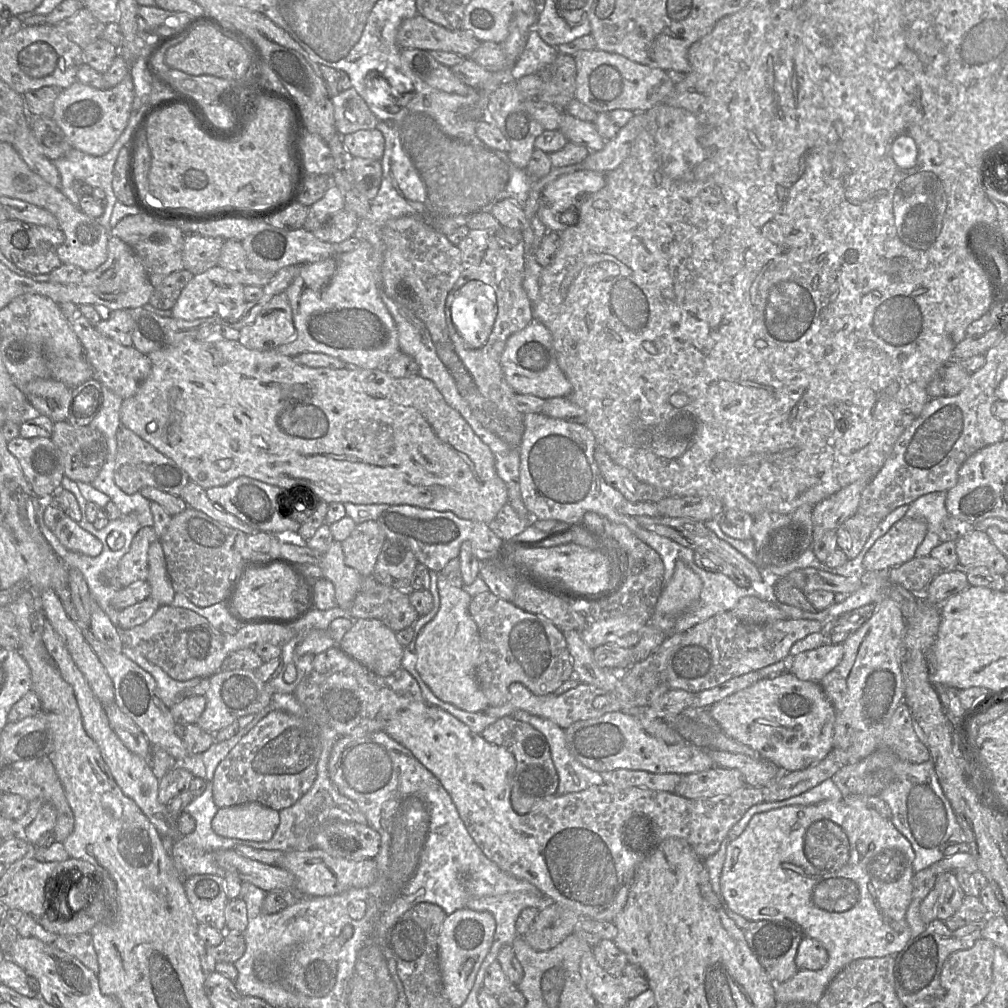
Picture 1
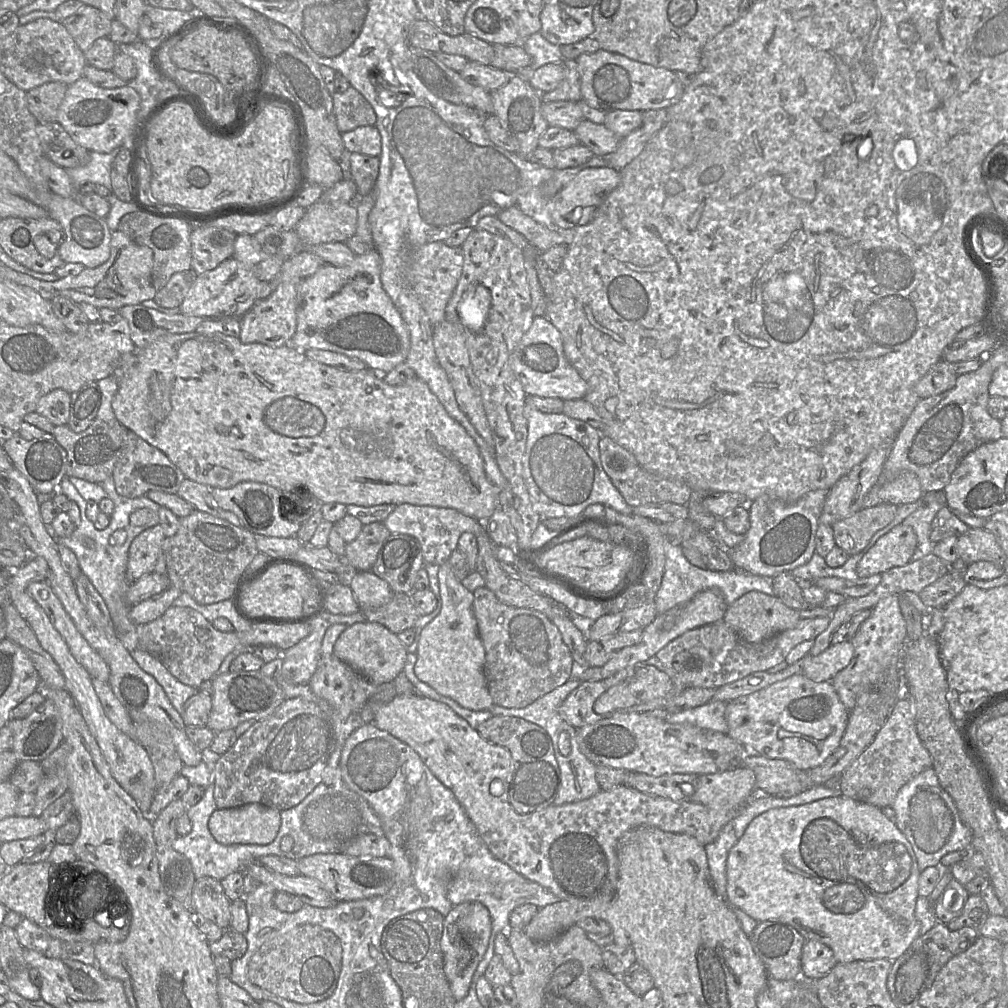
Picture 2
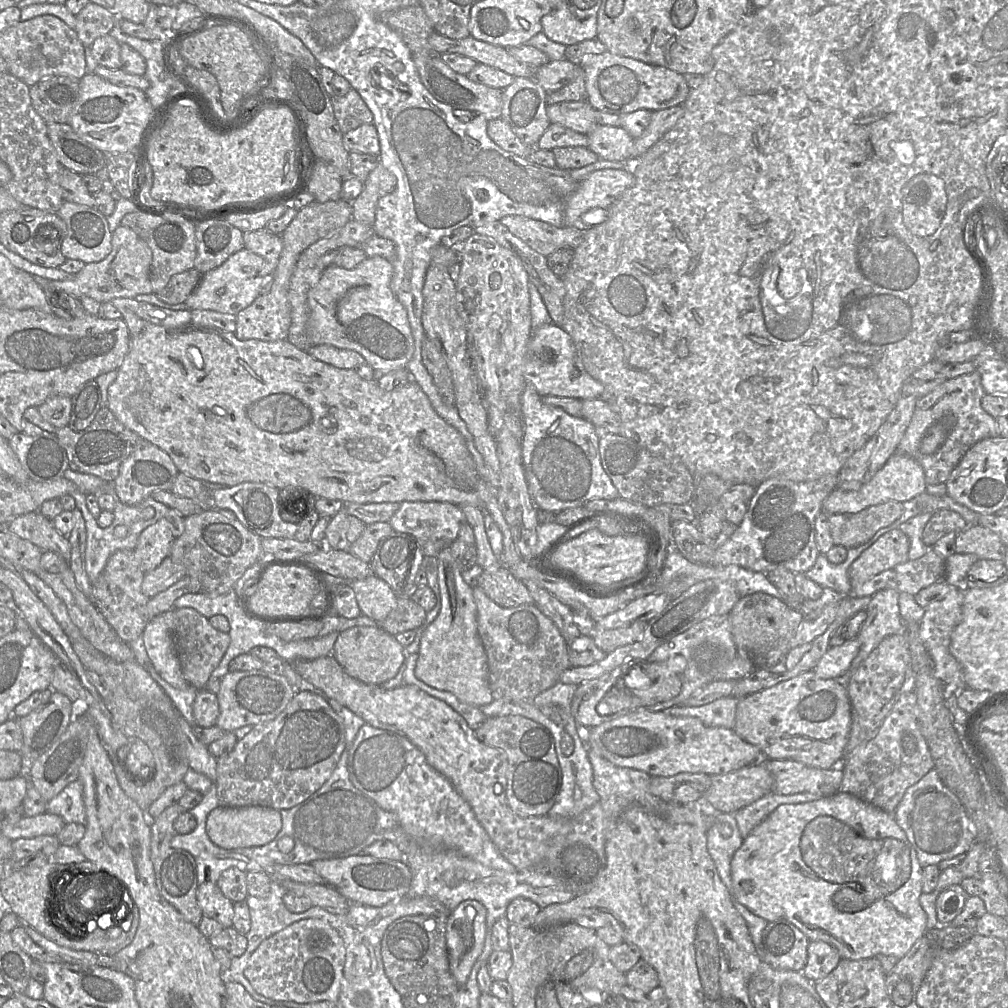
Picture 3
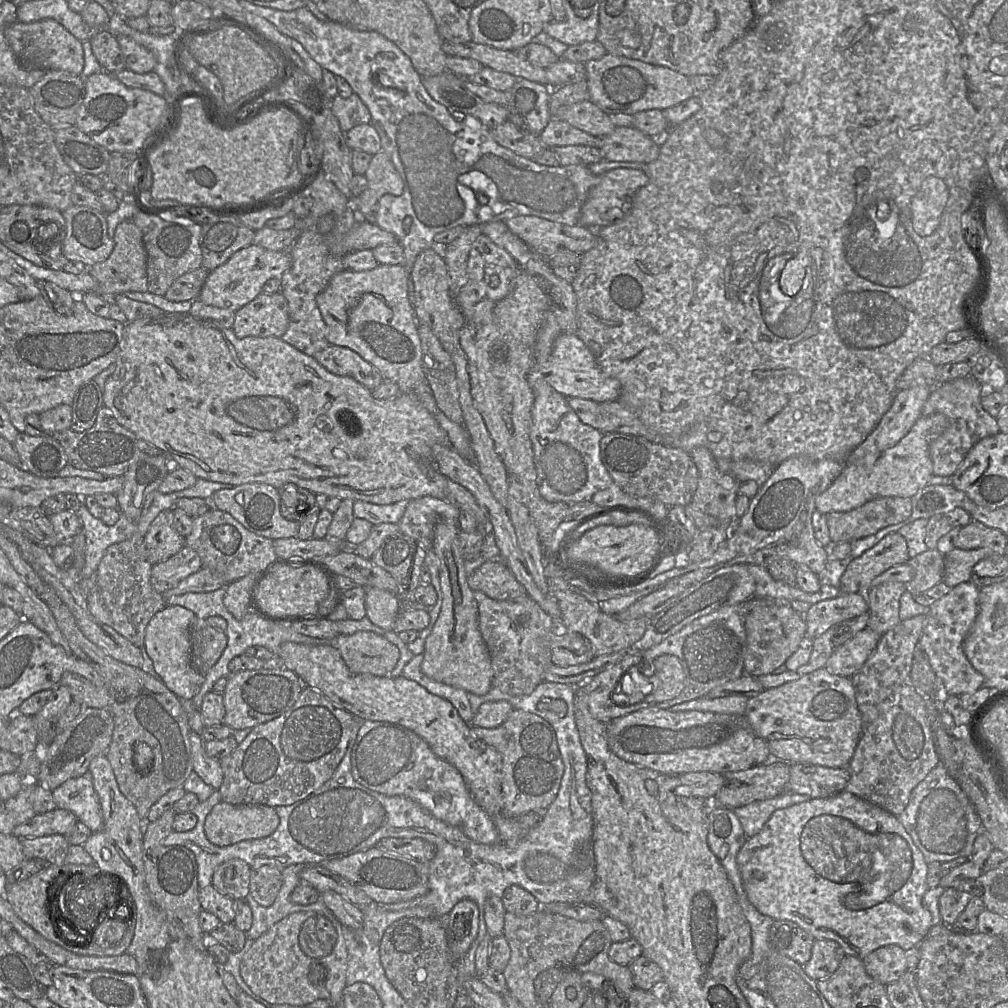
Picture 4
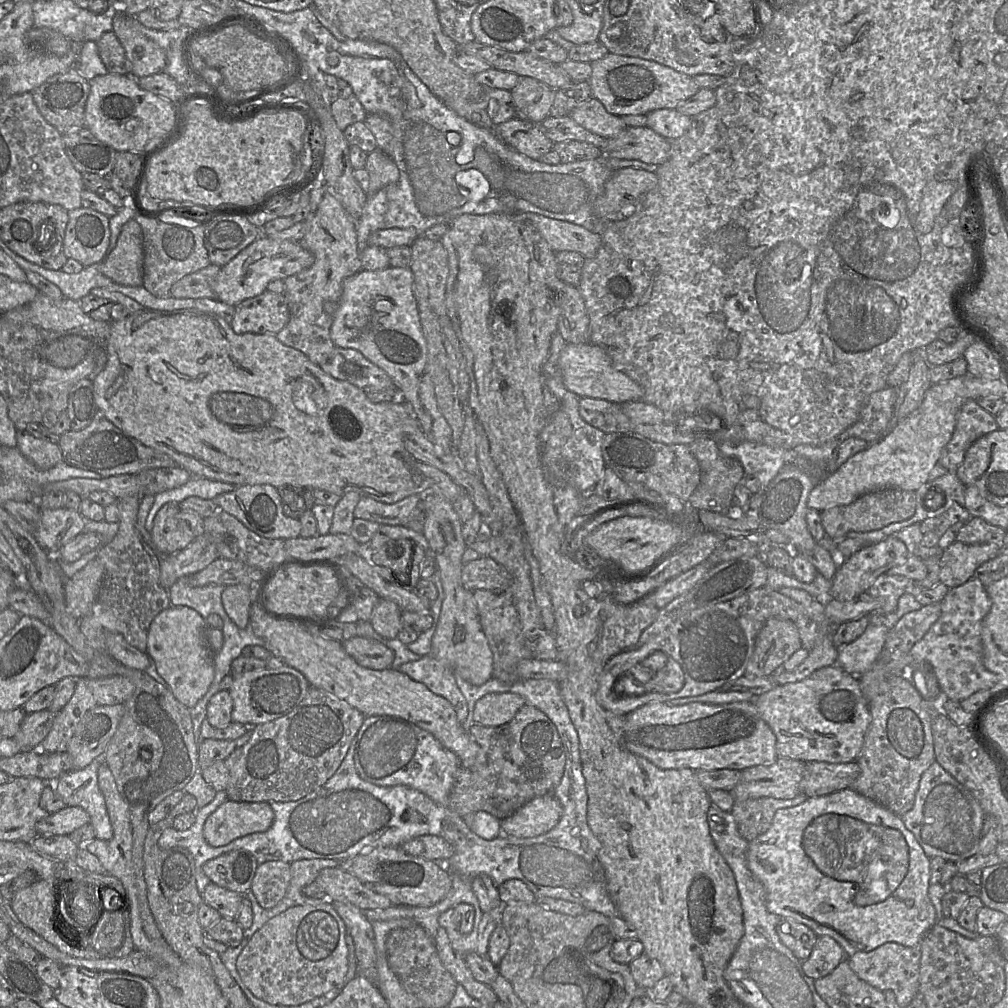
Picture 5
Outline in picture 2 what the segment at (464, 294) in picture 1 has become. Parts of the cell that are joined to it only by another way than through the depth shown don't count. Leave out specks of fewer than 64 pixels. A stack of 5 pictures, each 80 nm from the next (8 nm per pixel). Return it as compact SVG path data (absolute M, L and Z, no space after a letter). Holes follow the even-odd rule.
M472 284L464 293L457 312L462 325L478 333L485 324L491 306L491 292L482 284Z

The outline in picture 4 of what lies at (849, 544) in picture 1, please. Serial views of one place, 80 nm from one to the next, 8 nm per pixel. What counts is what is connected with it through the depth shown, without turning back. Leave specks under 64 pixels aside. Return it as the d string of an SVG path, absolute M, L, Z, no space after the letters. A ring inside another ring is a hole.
M879 497L847 512L826 514L832 544L851 542L907 519L912 513L911 498Z

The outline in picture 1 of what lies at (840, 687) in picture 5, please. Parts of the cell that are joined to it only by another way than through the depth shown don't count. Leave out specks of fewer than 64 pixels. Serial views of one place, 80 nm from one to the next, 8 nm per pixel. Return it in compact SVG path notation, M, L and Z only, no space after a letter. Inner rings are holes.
M784 672L773 678L763 678L708 709L725 735L751 747L761 758L777 765L783 773L812 767L833 749L835 712L832 703L819 683L802 681L790 672Z

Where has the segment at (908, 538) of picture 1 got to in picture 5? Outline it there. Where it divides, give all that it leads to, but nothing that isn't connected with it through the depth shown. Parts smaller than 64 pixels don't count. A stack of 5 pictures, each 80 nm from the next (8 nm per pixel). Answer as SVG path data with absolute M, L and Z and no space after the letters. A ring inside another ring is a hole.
M895 535L887 537L880 542L864 546L861 550L845 559L838 567L832 579L830 596L839 601L849 601L867 592L873 582L890 568L903 564L909 557L905 543Z

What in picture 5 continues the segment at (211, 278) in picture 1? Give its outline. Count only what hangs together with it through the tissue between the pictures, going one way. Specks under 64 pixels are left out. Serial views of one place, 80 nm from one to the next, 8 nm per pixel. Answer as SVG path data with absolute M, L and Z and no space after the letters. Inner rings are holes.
M261 236L221 267L213 283L214 299L236 306L243 300L266 291L269 282L276 279L284 280L288 276L309 268L314 261L314 255L301 247L299 242Z

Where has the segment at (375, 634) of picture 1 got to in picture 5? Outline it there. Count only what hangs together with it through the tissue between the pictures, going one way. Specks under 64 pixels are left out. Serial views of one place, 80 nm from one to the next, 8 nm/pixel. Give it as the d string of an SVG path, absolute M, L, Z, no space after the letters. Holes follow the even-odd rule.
M355 636L342 644L360 666L372 670L390 668L395 657L393 650L371 638Z

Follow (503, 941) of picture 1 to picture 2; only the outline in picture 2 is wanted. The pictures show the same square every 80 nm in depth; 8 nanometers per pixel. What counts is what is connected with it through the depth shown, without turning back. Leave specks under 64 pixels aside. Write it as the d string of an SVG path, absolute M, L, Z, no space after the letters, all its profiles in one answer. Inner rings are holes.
M456 879L454 880L447 892L447 897L453 906L465 902L479 902L489 911L491 919L491 934L485 954L476 967L475 979L484 975L487 966L495 954L494 941L500 932L506 932L510 928L509 916L513 909L522 904L534 904L539 909L547 905L560 901L560 898L550 892L548 889L530 880L523 882L508 881L502 883L490 883L479 880Z

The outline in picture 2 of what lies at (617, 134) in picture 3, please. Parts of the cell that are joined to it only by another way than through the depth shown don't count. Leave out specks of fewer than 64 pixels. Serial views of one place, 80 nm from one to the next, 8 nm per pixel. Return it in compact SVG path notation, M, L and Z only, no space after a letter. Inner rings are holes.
M583 119L574 129L574 133L580 143L587 146L598 157L614 152L621 139L604 124L597 124L588 119Z

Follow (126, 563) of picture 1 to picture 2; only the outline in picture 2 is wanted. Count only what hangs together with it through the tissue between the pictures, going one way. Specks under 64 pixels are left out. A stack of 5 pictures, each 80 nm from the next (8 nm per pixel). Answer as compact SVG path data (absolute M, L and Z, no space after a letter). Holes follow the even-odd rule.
M160 524L141 532L132 542L126 568L126 578L133 583L145 574L154 571L157 559L163 552L166 539Z

